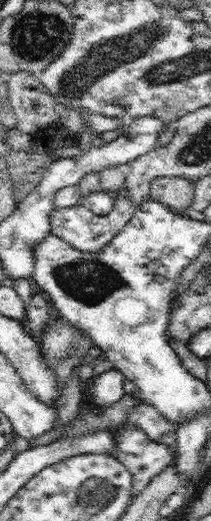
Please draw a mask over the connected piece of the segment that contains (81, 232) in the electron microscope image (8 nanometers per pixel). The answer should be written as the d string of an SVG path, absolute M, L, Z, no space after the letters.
M124 185L124 187L118 191L112 211L105 216L94 215L81 204L75 205L74 207L65 207L65 209L60 209L59 207L54 208L53 213L51 213L50 232L56 237L63 239L66 243L69 243L78 251L83 251L84 253L99 253L99 251L103 251L103 249L115 239L115 235L118 235L119 231L132 219L134 211L135 206L133 206L133 202L129 200L127 188L125 188Z

